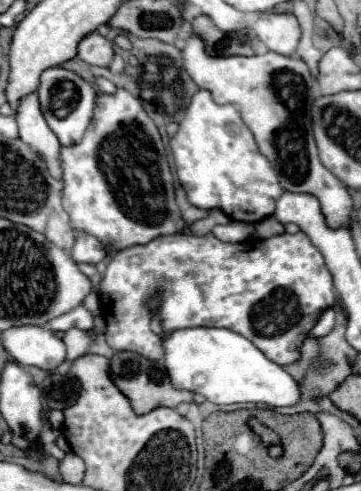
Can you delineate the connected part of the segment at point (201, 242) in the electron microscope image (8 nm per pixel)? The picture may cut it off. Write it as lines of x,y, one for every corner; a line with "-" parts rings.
284,232
266,240
244,240
238,244
222,242
214,234
158,236
158,240
150,240
150,244
136,244
134,248
116,252
104,272
98,296
102,300
102,316
108,324
104,336
112,350
130,350
148,360
162,358
162,338
150,330
150,312
144,306
144,300
158,290
164,294
160,310
164,330
170,332
176,328
194,326
230,328
248,338
258,350
280,366
292,364
300,358
300,346
308,338
308,332
318,322
320,314
336,302
332,274
328,272
320,250
304,232

